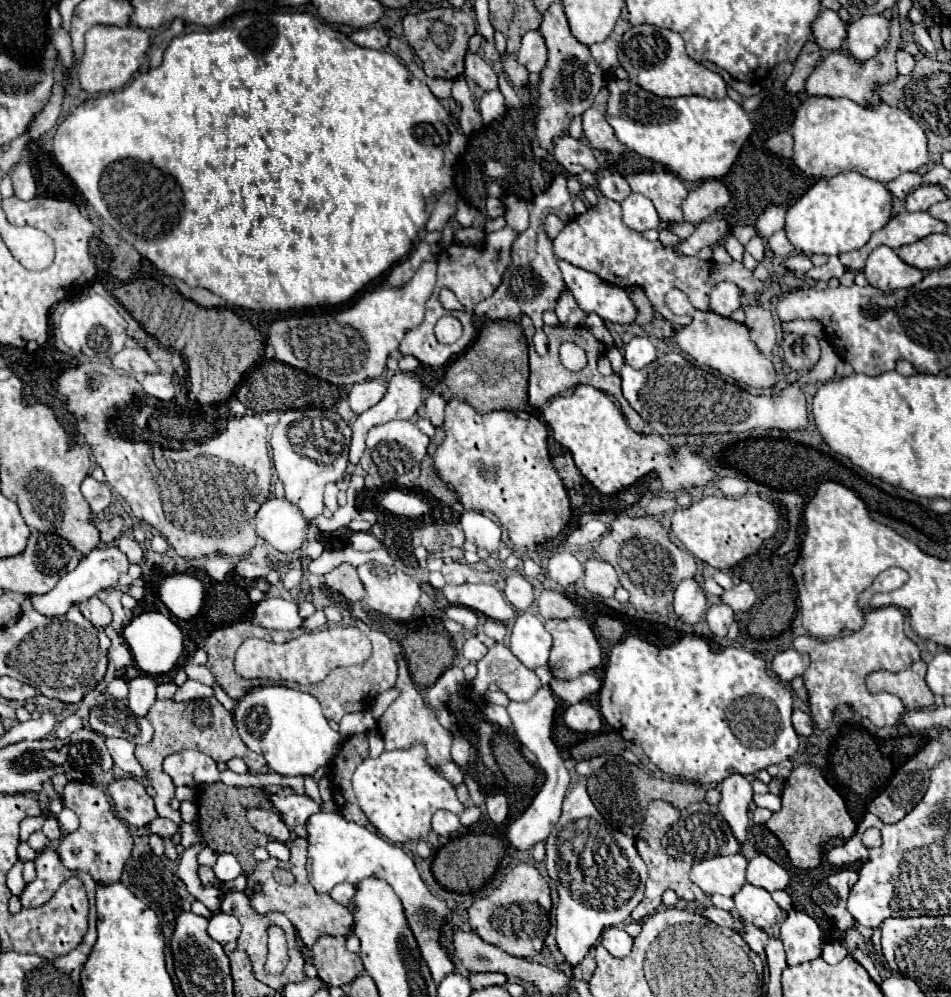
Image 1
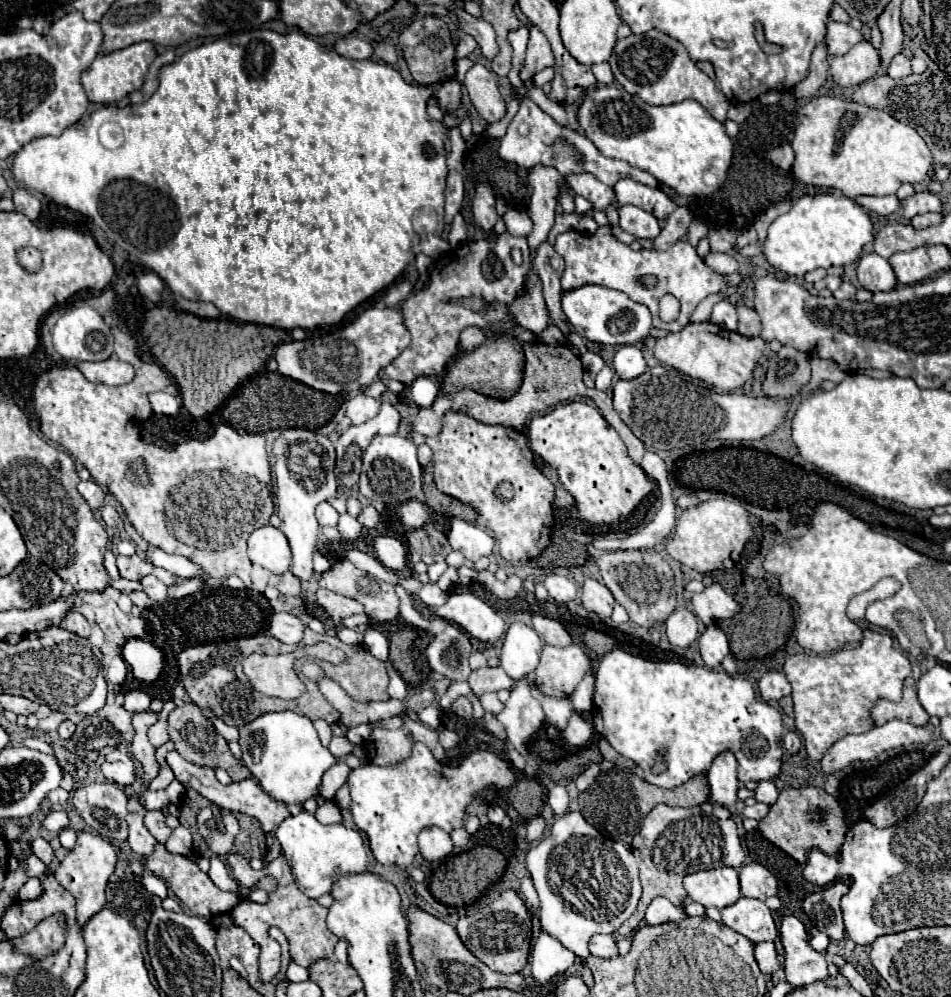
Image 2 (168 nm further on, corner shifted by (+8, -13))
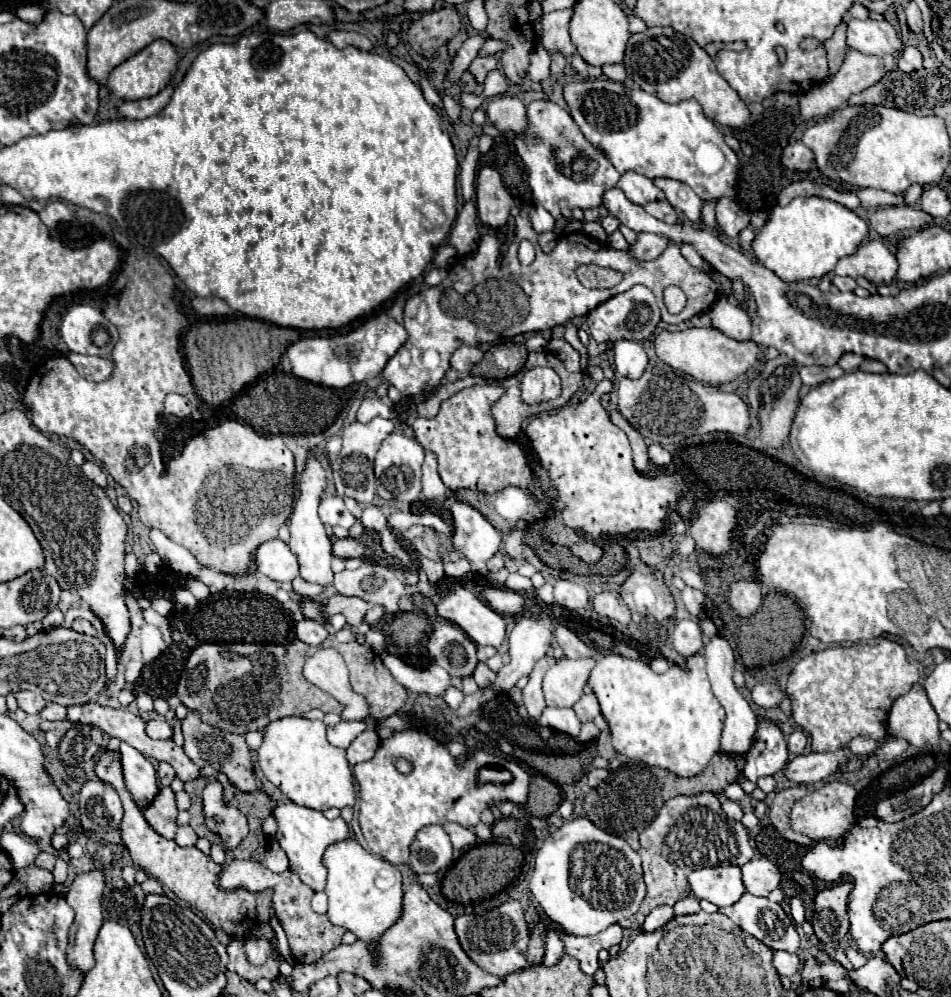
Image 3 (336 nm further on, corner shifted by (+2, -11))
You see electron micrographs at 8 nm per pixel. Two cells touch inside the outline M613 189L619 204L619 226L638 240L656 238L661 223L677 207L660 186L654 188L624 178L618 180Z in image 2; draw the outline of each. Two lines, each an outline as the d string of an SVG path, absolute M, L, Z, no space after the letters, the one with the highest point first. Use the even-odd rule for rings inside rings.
M624 178L618 180L613 189L619 206L634 205L642 208L645 212L654 215L661 223L667 220L670 213L677 207L677 204L661 190L660 186L654 188L640 184L631 178Z
M634 205L619 206L619 226L635 239L654 239L660 234L662 224L654 215Z

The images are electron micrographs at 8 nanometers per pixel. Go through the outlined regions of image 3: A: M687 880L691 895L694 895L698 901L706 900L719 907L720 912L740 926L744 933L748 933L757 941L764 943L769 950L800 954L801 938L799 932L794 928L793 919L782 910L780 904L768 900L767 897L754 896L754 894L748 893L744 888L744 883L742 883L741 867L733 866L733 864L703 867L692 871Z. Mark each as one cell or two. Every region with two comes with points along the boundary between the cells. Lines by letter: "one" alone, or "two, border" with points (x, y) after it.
A: two, border (746, 891), (735, 902), (720, 908)

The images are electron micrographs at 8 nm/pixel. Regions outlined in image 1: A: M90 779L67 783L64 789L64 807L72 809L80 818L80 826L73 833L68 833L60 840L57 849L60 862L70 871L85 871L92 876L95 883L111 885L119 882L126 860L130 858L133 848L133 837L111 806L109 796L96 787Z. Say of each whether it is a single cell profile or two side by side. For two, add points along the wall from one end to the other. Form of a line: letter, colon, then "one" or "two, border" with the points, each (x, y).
A: one

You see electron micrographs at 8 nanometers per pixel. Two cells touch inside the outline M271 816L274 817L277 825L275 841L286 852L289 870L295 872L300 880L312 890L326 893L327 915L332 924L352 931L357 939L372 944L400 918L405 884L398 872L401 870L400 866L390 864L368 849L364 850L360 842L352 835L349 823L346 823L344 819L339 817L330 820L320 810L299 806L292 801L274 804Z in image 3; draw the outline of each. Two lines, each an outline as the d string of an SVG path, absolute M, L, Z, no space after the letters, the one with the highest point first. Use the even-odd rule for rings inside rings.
M292 801L274 804L271 816L274 817L277 825L275 841L286 852L289 870L295 872L300 880L312 890L325 890L327 871L323 863L324 851L334 842L352 835L349 823L346 823L341 817L330 820L320 810L299 806Z
M354 835L328 846L323 854L327 871L324 893L328 899L327 915L330 922L347 931L352 931L357 939L373 943L395 924L402 913L403 889L405 881L400 876L400 866L390 864L382 857L364 850Z

